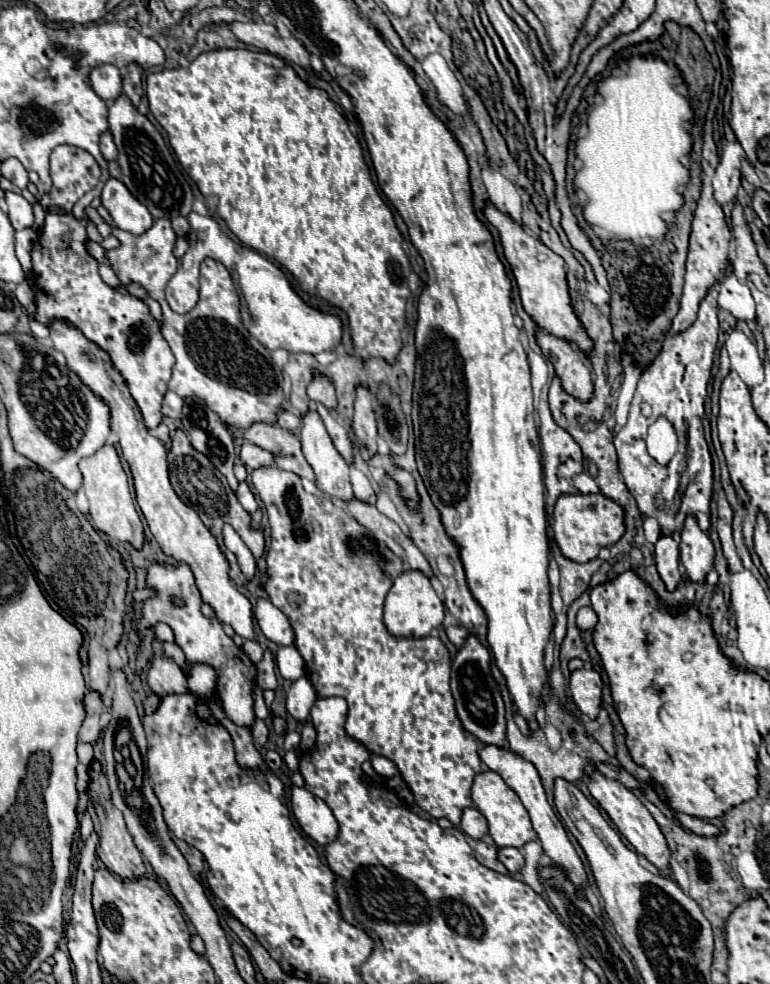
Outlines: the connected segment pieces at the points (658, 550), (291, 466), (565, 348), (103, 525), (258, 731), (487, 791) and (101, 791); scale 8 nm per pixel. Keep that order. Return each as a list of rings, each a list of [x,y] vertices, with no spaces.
[[[662,536],[654,546],[654,560],[658,566],[658,574],[666,584],[668,592],[674,592],[682,580],[680,560],[678,560],[678,544],[670,536]]]
[[[254,422],[242,430],[242,436],[244,440],[268,450],[274,456],[274,466],[314,480],[312,468],[306,464],[306,458],[302,454],[300,440],[290,430],[278,424]]]
[[[536,328],[536,342],[542,354],[554,364],[558,378],[568,394],[588,400],[592,396],[592,380],[588,358],[576,350],[568,340],[558,338],[544,328]]]
[[[106,444],[90,458],[80,460],[80,472],[84,476],[84,492],[90,502],[90,518],[92,518],[94,528],[98,528],[108,538],[116,540],[122,546],[132,546],[140,550],[144,544],[144,528],[136,512],[136,506],[134,506],[136,502],[130,494],[128,478],[126,478],[126,472],[122,468],[116,448]]]
[[[256,722],[252,726],[252,738],[254,738],[254,744],[256,746],[264,746],[266,744],[266,738],[268,738],[268,728],[264,722]]]
[[[492,770],[476,774],[474,786],[472,786],[472,800],[474,800],[476,808],[488,820],[488,834],[492,836],[492,840],[498,848],[508,848],[508,846],[522,848],[524,844],[538,840],[538,834],[532,828],[528,810],[524,806],[520,806],[520,798],[516,798],[516,794],[512,794],[512,790],[506,786],[506,782],[500,778],[500,774],[496,774]]]
[[[92,762],[92,764],[90,764],[90,796],[92,796],[92,802],[94,802],[96,812],[98,812],[98,818],[100,818],[97,853],[101,861],[106,864],[106,868],[110,870],[110,872],[118,874],[120,878],[134,880],[134,878],[144,876],[146,868],[144,868],[144,862],[142,862],[142,854],[140,854],[140,850],[136,848],[136,844],[132,842],[132,836],[130,836],[128,830],[126,830],[126,824],[124,824],[124,818],[122,818],[120,810],[116,810],[114,804],[112,804],[112,800],[110,800],[110,788],[108,788],[106,776],[102,774],[102,768],[100,768],[98,762]]]

